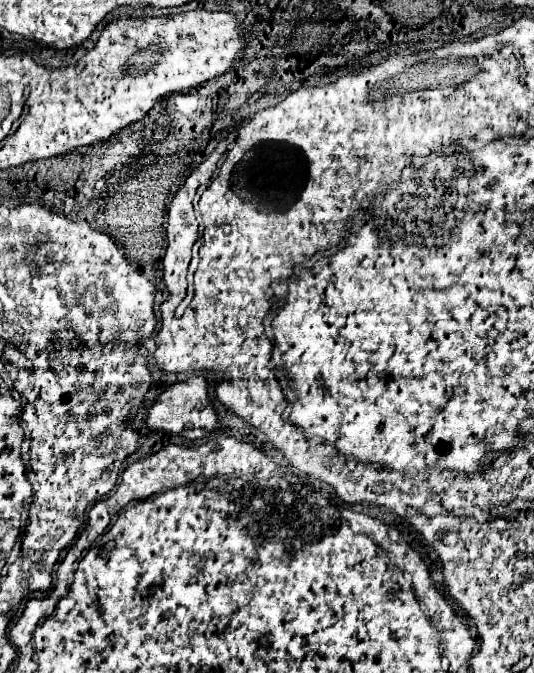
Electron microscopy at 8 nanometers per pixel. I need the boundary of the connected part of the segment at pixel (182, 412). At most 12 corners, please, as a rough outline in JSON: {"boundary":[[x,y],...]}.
{"boundary":[[207,376],[169,386],[147,428],[201,440],[219,426]]}

